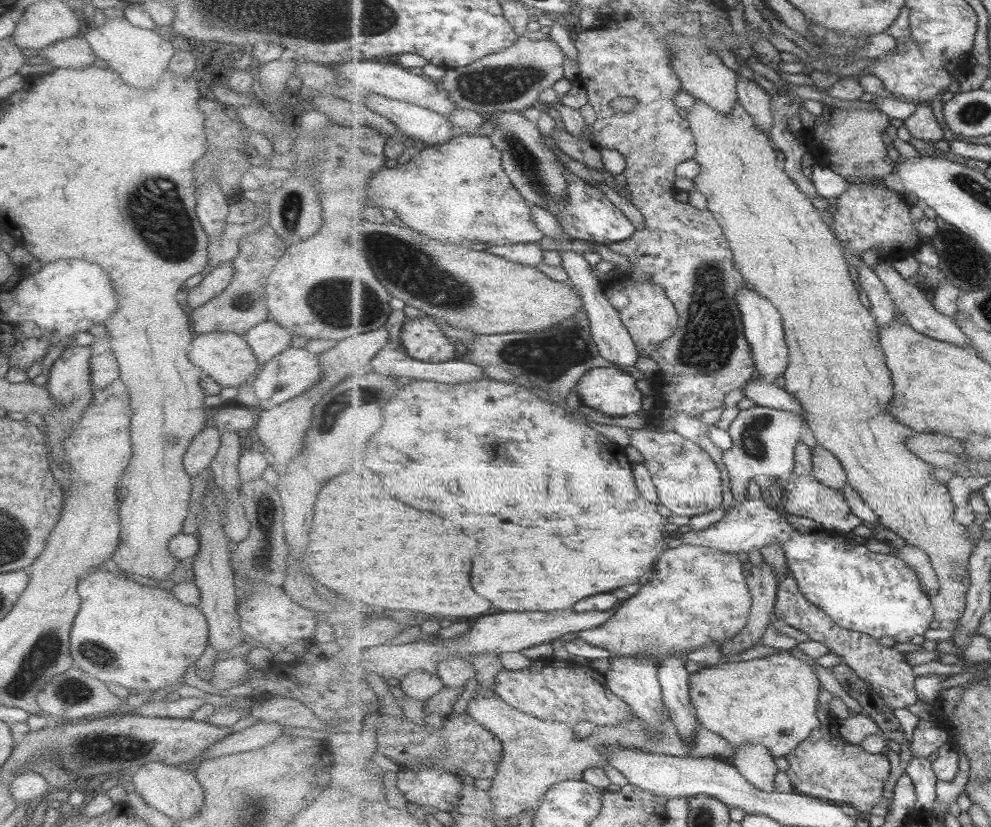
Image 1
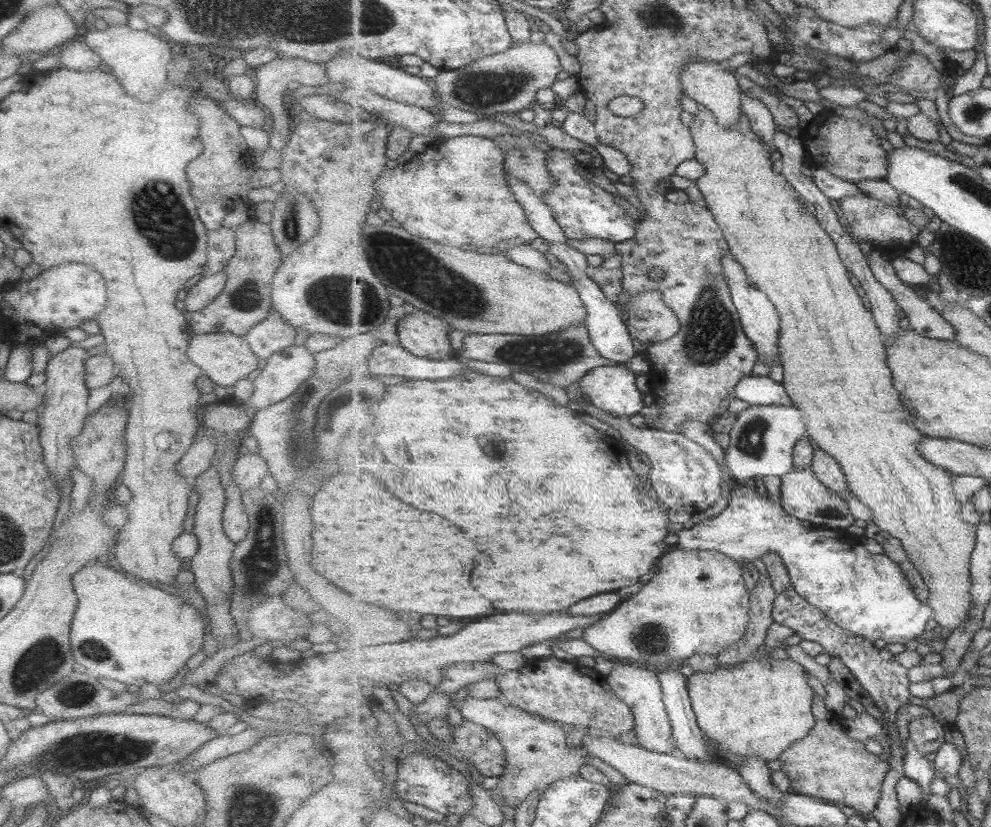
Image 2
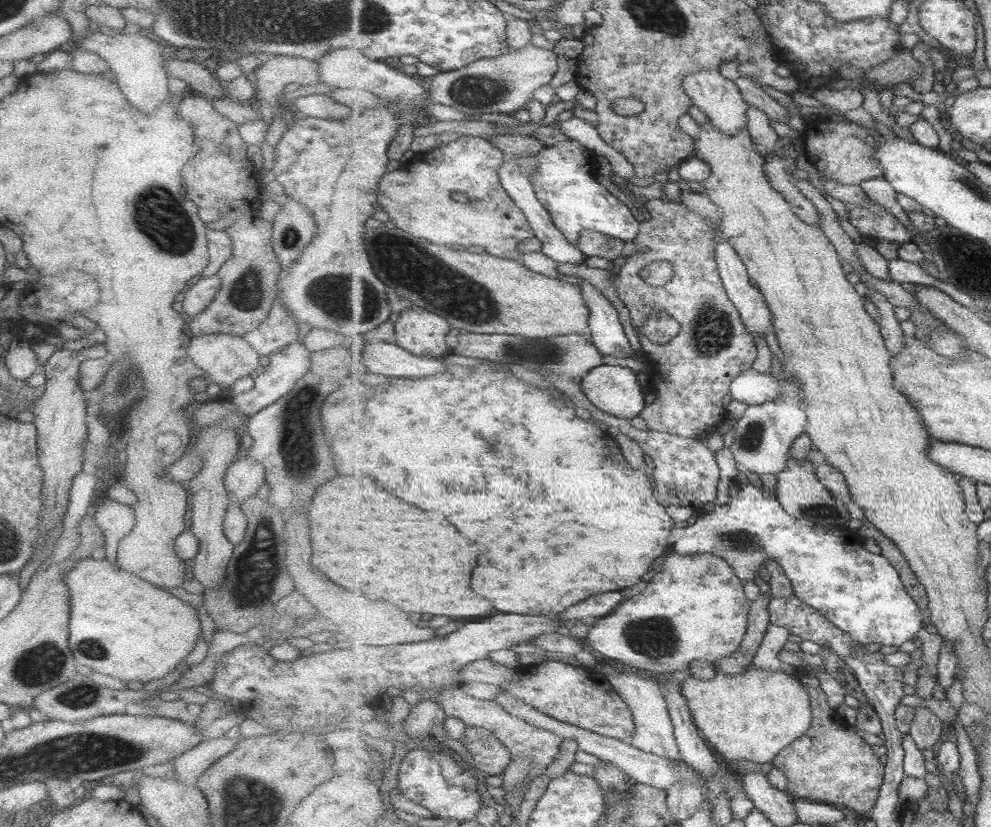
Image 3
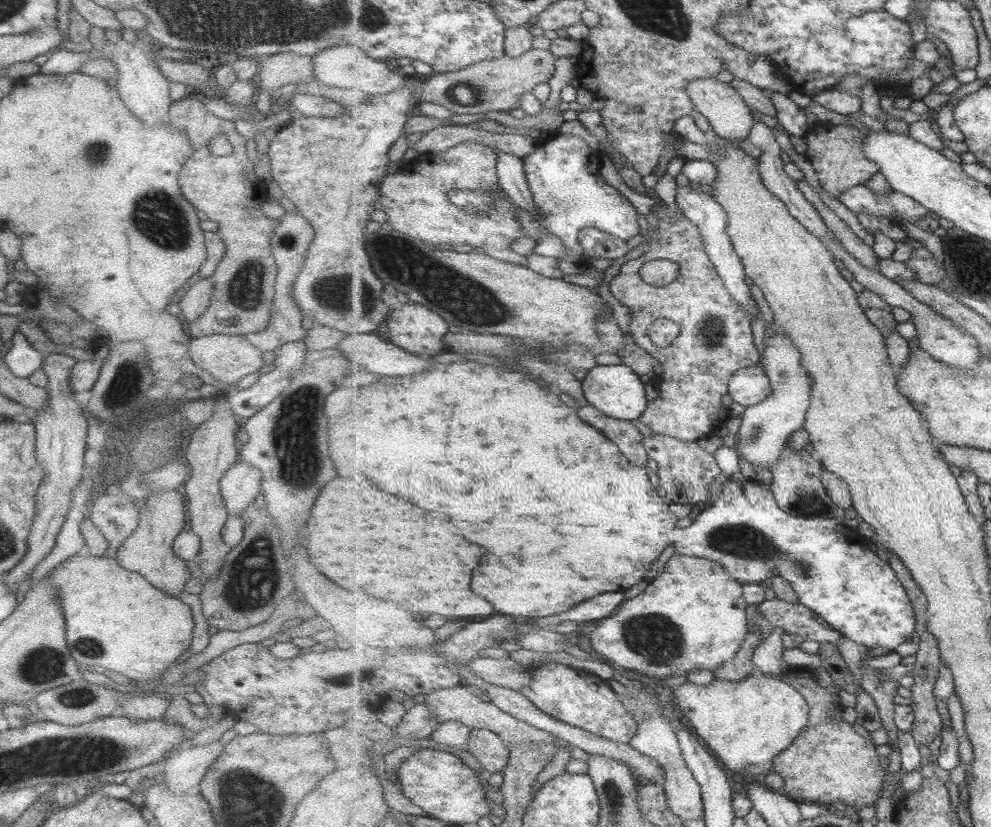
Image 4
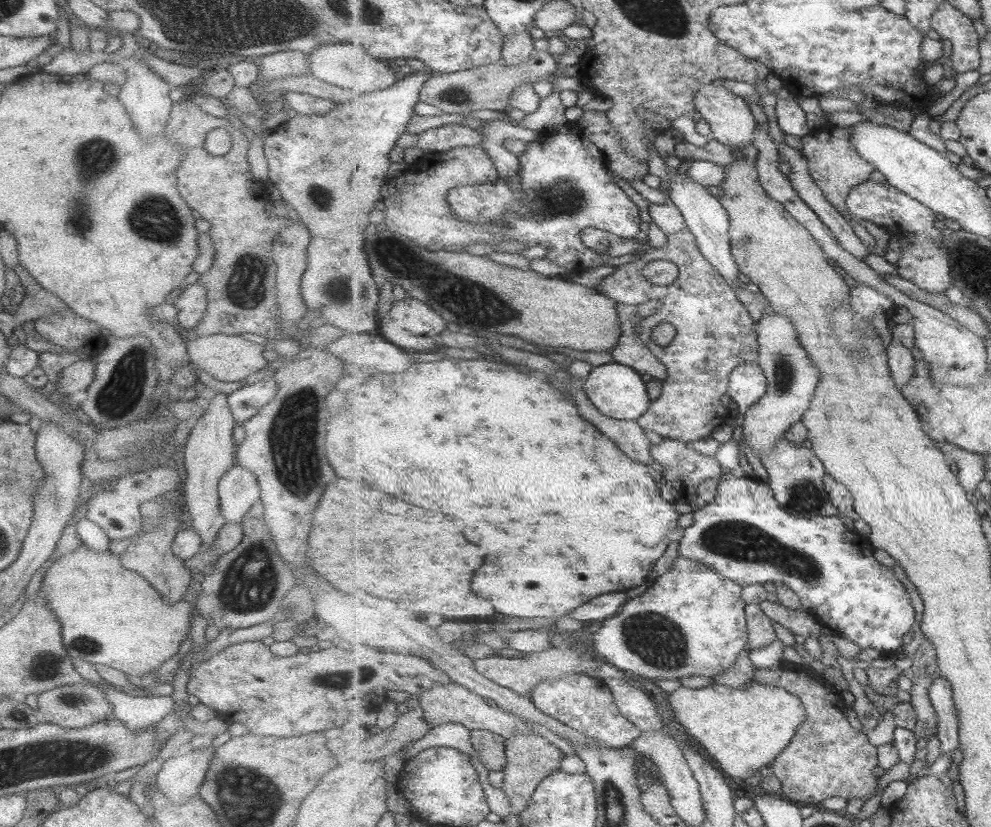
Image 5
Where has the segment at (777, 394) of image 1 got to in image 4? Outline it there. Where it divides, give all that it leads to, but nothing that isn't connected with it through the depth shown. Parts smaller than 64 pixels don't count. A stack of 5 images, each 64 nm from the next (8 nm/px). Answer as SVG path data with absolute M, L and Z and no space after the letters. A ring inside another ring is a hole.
M753 365L734 374L729 382L729 396L732 401L744 406L754 407L771 394L771 381L766 370Z

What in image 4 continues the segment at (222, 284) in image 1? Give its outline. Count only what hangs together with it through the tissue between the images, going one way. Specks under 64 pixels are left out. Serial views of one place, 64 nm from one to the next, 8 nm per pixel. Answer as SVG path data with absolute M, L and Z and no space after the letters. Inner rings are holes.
M208 277L201 278L194 282L181 298L175 299L181 311L180 319L183 323L191 323L204 314L212 300L213 283Z

